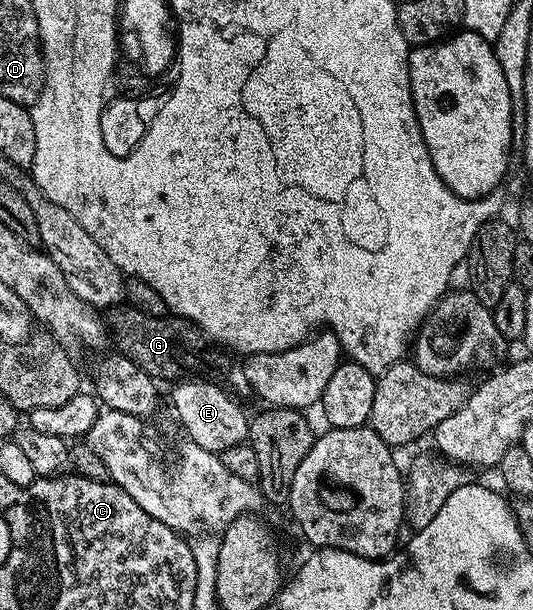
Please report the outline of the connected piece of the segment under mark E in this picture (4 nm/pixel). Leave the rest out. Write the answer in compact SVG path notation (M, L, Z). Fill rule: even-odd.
M182 379L171 391L174 413L186 428L185 436L195 441L204 451L221 454L228 447L243 444L248 437L248 413L245 413L224 390L210 379Z

